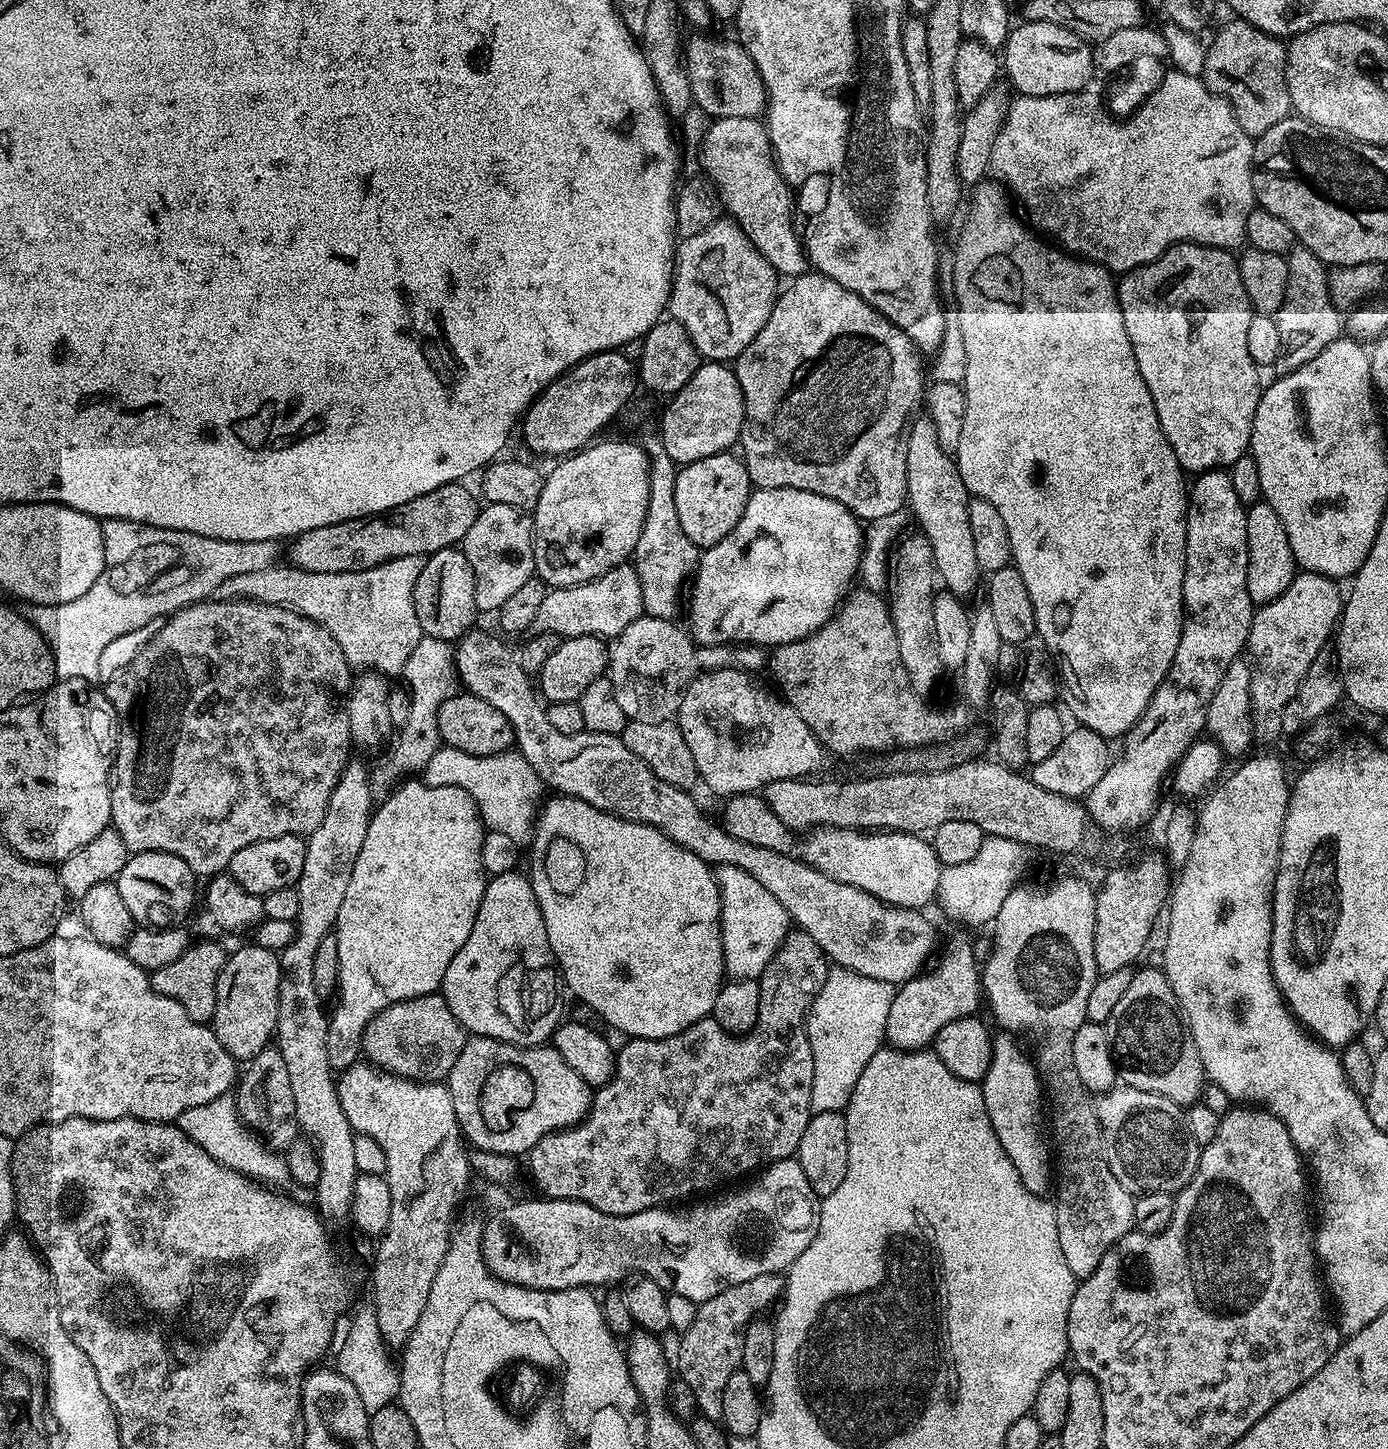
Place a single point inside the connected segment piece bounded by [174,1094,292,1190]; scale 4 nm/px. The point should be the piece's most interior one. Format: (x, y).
(215, 1125)

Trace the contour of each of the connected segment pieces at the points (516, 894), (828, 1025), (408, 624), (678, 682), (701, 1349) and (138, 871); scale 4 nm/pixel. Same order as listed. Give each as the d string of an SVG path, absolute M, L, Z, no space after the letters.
M513 870L506 874L491 877L484 886L482 902L478 906L478 918L474 918L474 930L470 930L470 938L466 938L462 950L458 950L458 954L454 954L454 962L450 962L450 966L446 966L446 978L440 983L440 992L447 1005L450 1006L451 1013L458 1018L465 1031L471 1035L492 1037L500 1043L519 1044L520 1047L537 1047L551 1039L561 1021L562 1000L560 998L560 988L562 992L562 980L558 975L558 965L554 954L550 950L550 938L546 938L546 922L542 918L542 910L538 906L538 898L532 889L531 879L525 873L523 876L520 870Z
M833 967L829 971L822 990L816 995L816 1001L808 1011L808 1037L810 1050L814 1054L814 1086L812 1087L812 1110L817 1112L843 1113L850 1094L854 1094L854 1086L858 1078L862 1078L862 1070L866 1070L866 1062L874 1058L874 1054L886 1040L886 1018L890 1015L890 1002L894 1002L896 988L874 978L863 977L854 970Z
M403 556L382 562L370 570L358 570L346 574L316 574L314 570L302 570L295 566L280 568L273 566L266 570L254 570L254 574L234 574L234 578L226 578L218 590L211 595L213 600L252 600L255 604L282 606L310 618L321 624L342 646L342 654L346 654L349 665L353 669L368 668L369 673L381 677L399 677L406 666L406 658L418 646L424 635L418 622L418 610L414 610L414 582L418 582L418 574L422 574L425 557Z
M645 614L630 622L630 626L626 626L626 630L622 630L622 634L611 641L606 675L614 686L618 706L622 706L630 718L667 721L675 717L684 689L697 675L698 645L676 623L675 619L663 620Z
M778 1272L758 1274L758 1278L738 1282L738 1286L730 1286L722 1290L722 1294L714 1294L714 1298L697 1307L690 1330L679 1337L680 1349L676 1356L674 1352L674 1368L680 1371L677 1372L679 1379L684 1380L694 1393L699 1415L717 1422L722 1418L722 1390L730 1374L741 1371L742 1338L746 1326L767 1304L775 1305L781 1299L784 1282L785 1277Z
M138 852L129 855L126 866L122 866L122 870L116 875L114 883L118 894L122 894L122 902L126 902L126 910L130 910L133 921L144 926L166 928L175 925L191 910L192 903L195 900L197 903L198 900L198 888L196 892L198 877L196 873L190 870L190 866L186 866L186 862L182 862L182 858L165 852Z

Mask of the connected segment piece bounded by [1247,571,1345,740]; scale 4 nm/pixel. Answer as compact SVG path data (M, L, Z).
M1301 571L1274 602L1259 605L1253 611L1247 651L1252 652L1250 660L1254 665L1252 696L1257 737L1272 740L1281 735L1280 711L1286 702L1295 700L1310 662L1329 647L1345 602L1336 584L1339 583L1331 576Z

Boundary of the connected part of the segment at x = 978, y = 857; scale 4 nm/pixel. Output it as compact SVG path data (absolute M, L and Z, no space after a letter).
M985 836L982 850L978 850L970 862L962 862L962 866L941 867L936 891L938 904L944 907L946 915L956 920L991 925L998 910L1002 910L1002 902L1006 902L1006 894L1021 883L1020 875L1028 864L1028 856L1029 849L1010 838Z

